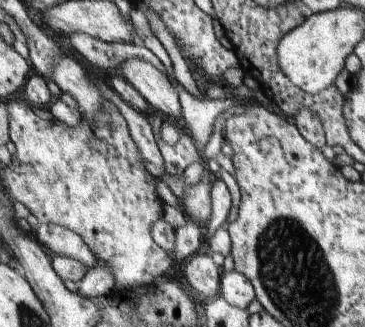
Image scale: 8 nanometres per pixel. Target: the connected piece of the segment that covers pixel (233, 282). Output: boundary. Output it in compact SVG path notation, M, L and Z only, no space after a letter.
M236 269L222 271L220 295L230 305L242 308L247 308L257 298L253 282L242 273L238 273Z

